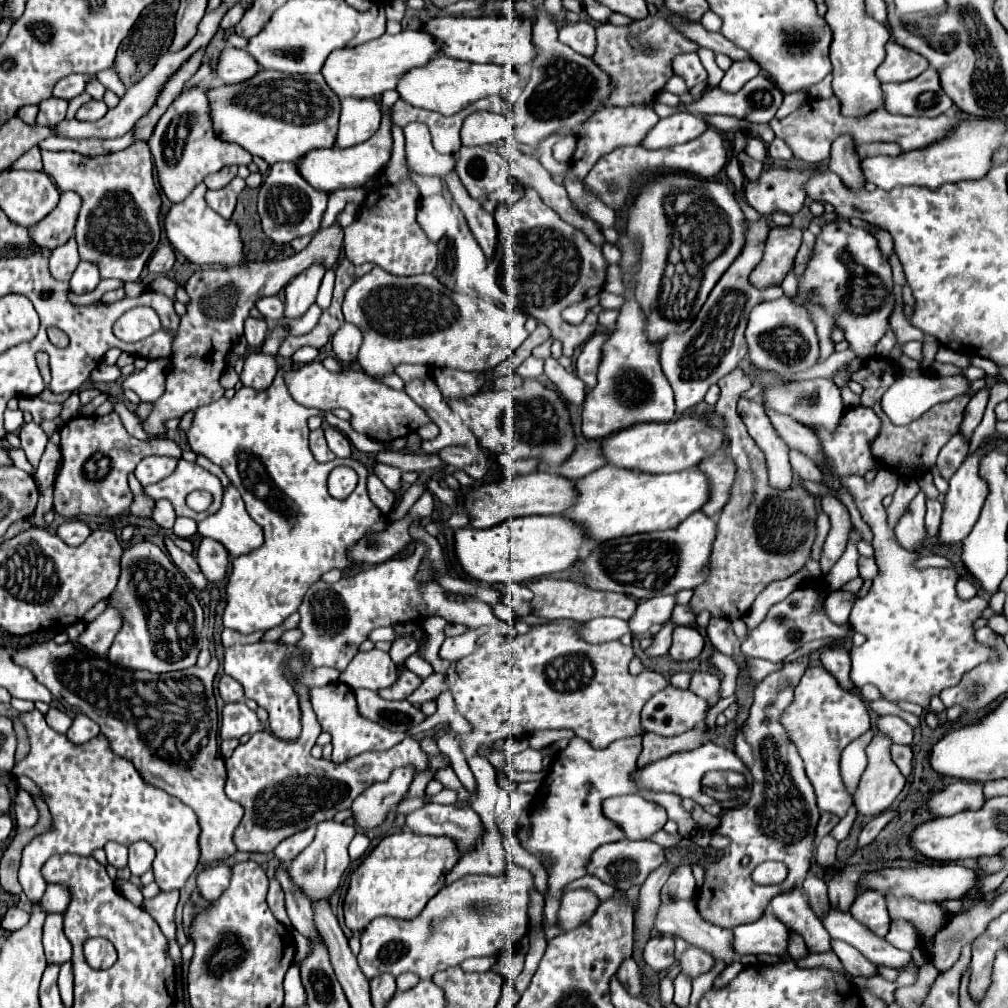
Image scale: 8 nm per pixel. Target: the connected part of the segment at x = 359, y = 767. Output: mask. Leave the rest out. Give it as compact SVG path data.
M285 672L285 678L291 682L297 698L299 698L299 706L301 706L301 724L302 731L299 740L279 740L275 738L271 732L257 732L251 736L251 740L247 744L239 744L233 752L233 756L229 760L225 760L227 766L227 782L225 782L225 794L239 802L245 808L245 816L241 820L241 824L237 826L235 834L233 834L233 842L237 846L238 851L252 852L271 852L275 850L275 846L285 840L287 836L301 832L309 826L317 826L323 820L333 818L339 810L351 808L351 802L373 782L379 780L387 780L391 770L403 766L403 764L413 764L419 772L427 768L427 758L421 752L421 746L415 738L407 738L403 742L399 742L397 746L389 748L387 752L365 752L359 754L343 764L333 764L329 760L317 760L311 756L311 749L321 734L321 726L317 722L317 716L313 712L311 706L311 694L309 694L309 686L301 684L297 680L297 676L293 672Z

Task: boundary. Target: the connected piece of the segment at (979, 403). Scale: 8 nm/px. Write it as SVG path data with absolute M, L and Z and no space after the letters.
M979 390L971 396L971 402L967 404L963 426L961 426L961 432L967 434L967 438L971 438L973 430L979 426L979 422L983 418L983 412L987 408L987 402L989 402L989 390Z

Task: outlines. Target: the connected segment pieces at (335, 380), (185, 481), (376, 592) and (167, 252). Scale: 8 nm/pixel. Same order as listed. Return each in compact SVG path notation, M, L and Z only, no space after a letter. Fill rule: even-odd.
M313 360L311 364L305 364L299 370L287 372L285 378L289 392L297 402L319 410L345 408L351 412L351 426L355 432L365 434L383 444L395 438L409 436L411 432L417 432L421 426L431 422L429 414L419 404L415 404L403 390L393 390L385 384L379 384L365 372L345 370L343 374L335 374L329 372L319 360Z
M181 458L175 468L175 472L163 480L145 486L143 492L150 496L154 501L167 499L173 504L173 510L177 516L185 516L185 518L193 518L195 522L205 520L207 516L215 514L221 508L221 500L223 500L223 488L217 476L209 474L207 470L203 470L199 464L188 462ZM193 490L207 490L213 494L213 504L209 506L207 512L193 512L189 510L186 504L186 497Z
M421 542L415 544L415 551L409 556L397 556L383 564L377 564L369 570L361 570L355 576L341 578L339 582L325 582L317 580L309 586L299 606L299 630L301 640L295 644L301 654L309 660L309 670L315 668L335 668L345 672L347 664L359 652L359 644L363 644L375 628L393 626L393 624L407 624L407 622L425 622L431 616L441 616L451 624L463 624L469 630L477 630L482 626L503 627L503 631L510 628L510 624L499 620L493 614L493 606L481 602L471 594L459 594L463 600L451 600L447 590L435 582L419 582L419 562L427 552L427 546Z
M163 244L151 256L149 272L151 274L167 274L173 268L173 262L175 262L175 250L169 244Z

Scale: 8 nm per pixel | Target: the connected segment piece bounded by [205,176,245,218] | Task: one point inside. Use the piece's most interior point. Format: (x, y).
(222, 201)

